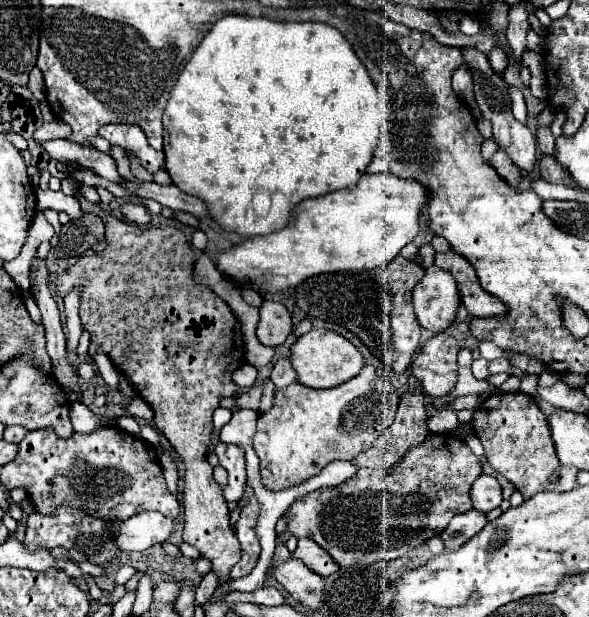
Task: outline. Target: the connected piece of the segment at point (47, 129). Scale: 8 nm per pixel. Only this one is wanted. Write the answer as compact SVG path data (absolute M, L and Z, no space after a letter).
M50 121L44 123L40 129L36 129L34 139L36 141L50 141L50 139L68 139L70 137L70 125L62 123L62 121Z

